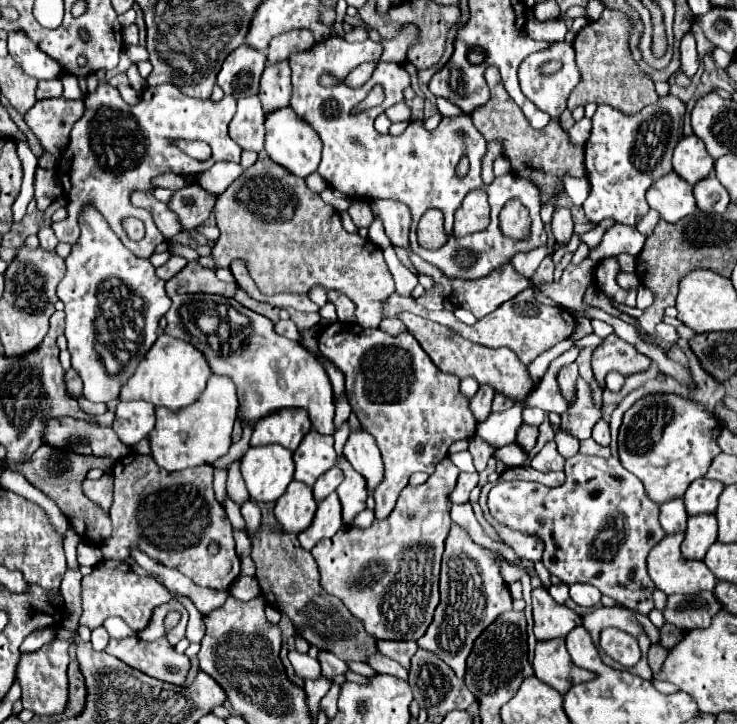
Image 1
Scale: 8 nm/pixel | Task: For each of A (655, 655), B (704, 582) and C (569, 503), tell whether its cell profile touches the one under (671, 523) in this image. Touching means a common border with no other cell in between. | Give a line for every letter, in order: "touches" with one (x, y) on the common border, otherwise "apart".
A: apart
B: touches (676, 532)
C: touches (659, 521)

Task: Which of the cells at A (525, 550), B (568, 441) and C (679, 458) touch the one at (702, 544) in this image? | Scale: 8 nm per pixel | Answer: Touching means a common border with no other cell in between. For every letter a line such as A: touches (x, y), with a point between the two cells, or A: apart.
A: apart
B: apart
C: apart

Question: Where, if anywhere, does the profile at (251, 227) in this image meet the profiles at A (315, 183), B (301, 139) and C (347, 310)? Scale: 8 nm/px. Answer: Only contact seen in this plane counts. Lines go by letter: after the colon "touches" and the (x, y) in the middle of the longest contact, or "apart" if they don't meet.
A: touches (309, 188)
B: touches (285, 167)
C: touches (349, 298)

